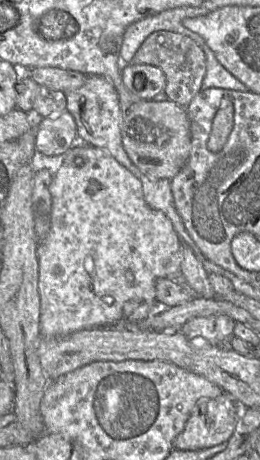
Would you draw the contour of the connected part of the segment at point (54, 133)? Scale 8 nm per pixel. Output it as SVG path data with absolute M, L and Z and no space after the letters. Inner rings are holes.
M68 110L36 119L36 150L45 156L60 156L77 141L77 125Z

